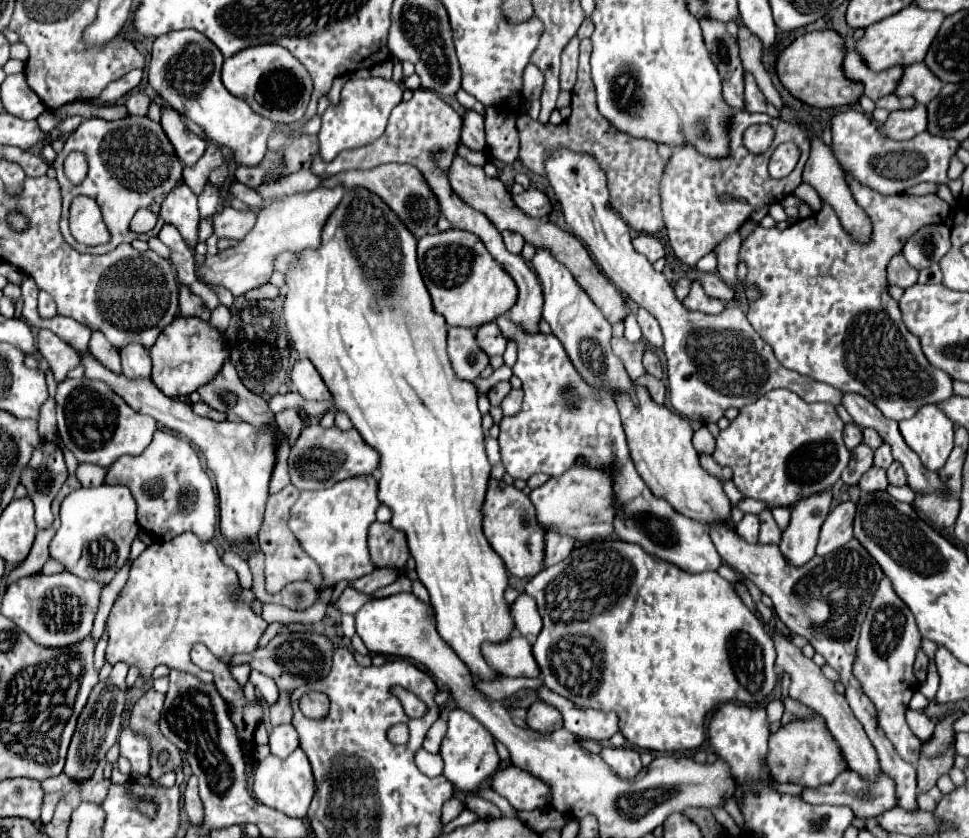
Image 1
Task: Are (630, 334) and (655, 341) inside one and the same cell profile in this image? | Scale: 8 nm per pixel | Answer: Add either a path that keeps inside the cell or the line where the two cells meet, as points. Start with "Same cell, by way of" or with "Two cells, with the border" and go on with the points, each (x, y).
Two cells, with the border (636, 309), (635, 314), (638, 323), (640, 324), (643, 338)

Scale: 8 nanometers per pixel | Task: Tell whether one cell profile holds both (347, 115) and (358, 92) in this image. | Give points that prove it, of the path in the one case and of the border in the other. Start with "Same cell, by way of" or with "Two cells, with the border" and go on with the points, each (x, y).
Same cell, by way of (351, 104)

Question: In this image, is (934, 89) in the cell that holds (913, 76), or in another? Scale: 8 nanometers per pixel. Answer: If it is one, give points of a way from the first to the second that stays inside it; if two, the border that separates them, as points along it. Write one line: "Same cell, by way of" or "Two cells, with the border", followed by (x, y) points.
Same cell, by way of (926, 77)

